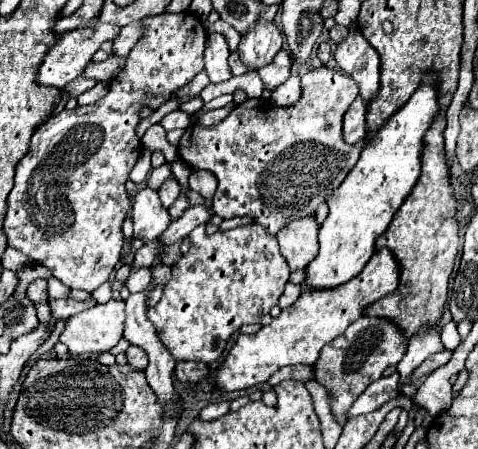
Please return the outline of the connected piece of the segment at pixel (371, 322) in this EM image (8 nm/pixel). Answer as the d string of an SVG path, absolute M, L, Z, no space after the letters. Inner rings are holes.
M370 316L358 318L346 328L344 334L336 336L330 344L324 346L318 362L314 364L316 380L328 388L332 412L340 424L346 424L344 414L354 404L354 400L374 380L378 380L388 366L396 366L396 362L400 362L400 358L404 356L404 350L406 350L406 340L392 326L392 322Z

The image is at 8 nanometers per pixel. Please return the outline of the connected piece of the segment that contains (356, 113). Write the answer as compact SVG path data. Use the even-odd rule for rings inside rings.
M358 96L350 104L348 112L344 114L344 128L342 128L344 142L358 144L358 142L362 142L366 138L366 118L364 118L364 114L366 114L366 104Z

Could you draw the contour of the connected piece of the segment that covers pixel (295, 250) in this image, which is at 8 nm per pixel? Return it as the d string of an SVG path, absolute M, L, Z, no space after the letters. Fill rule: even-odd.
M310 214L300 220L292 220L276 234L280 252L286 258L290 270L298 270L298 268L304 270L304 266L308 266L308 262L316 258L318 230L320 226L316 224L316 216Z

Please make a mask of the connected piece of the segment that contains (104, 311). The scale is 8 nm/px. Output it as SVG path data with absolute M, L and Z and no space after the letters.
M110 300L96 304L66 320L60 342L70 354L106 352L118 344L124 330L124 302Z

